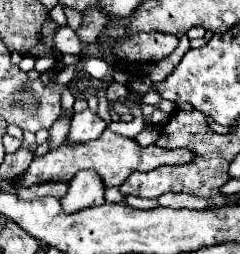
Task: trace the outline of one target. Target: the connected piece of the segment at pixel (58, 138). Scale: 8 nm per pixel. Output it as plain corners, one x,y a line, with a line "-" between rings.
61,115
49,129
49,139
51,139
51,147
59,147
65,139
67,139
67,133
69,133
69,121
65,115

